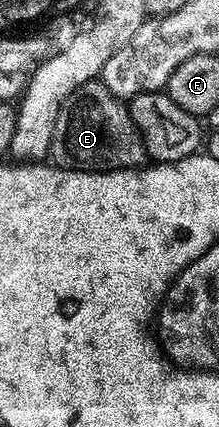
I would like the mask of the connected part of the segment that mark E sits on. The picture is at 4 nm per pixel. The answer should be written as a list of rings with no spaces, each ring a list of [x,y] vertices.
[[[101,81],[80,85],[64,101],[56,117],[49,158],[67,169],[117,171],[147,162],[146,146],[130,116],[129,106],[117,99]]]

